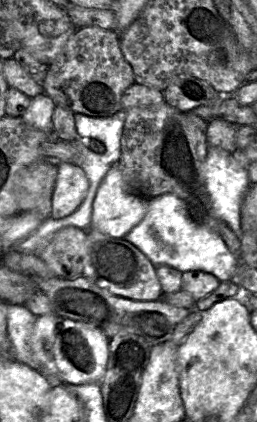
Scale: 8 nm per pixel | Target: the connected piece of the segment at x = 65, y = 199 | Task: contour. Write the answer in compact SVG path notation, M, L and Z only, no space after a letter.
M60 163L51 197L50 217L60 219L72 214L83 202L88 188L89 180L79 166Z

